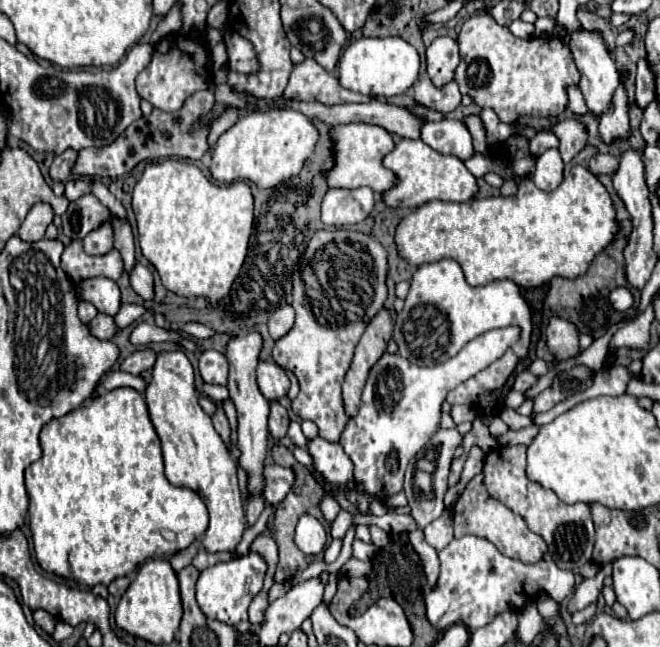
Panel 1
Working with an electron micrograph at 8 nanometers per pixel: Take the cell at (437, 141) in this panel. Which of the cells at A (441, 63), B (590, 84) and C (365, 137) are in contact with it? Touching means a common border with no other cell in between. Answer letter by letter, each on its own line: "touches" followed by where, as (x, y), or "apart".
A: apart
B: apart
C: apart

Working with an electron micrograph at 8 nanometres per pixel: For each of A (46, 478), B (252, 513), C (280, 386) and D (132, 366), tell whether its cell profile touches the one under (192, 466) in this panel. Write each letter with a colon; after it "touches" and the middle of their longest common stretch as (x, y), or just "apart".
A: touches (163, 466)
B: touches (244, 514)
C: apart
D: touches (155, 361)

